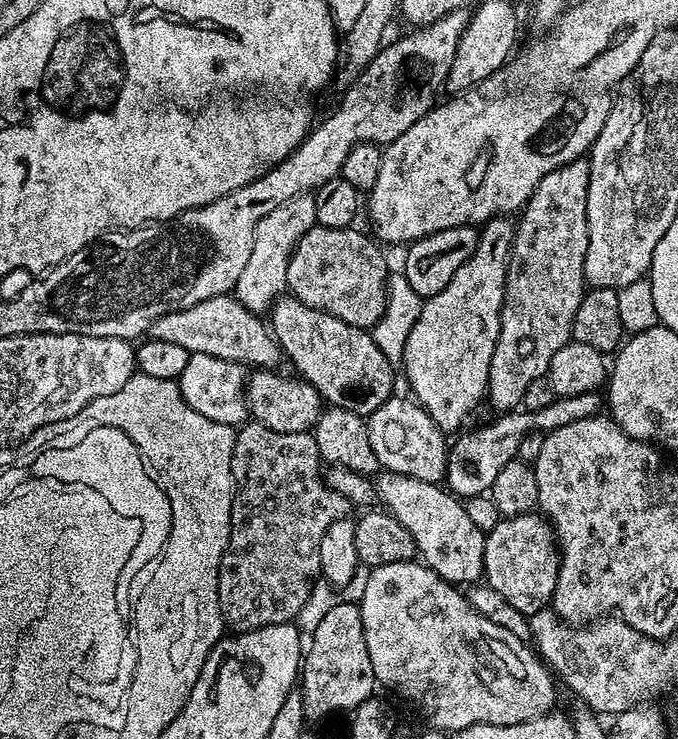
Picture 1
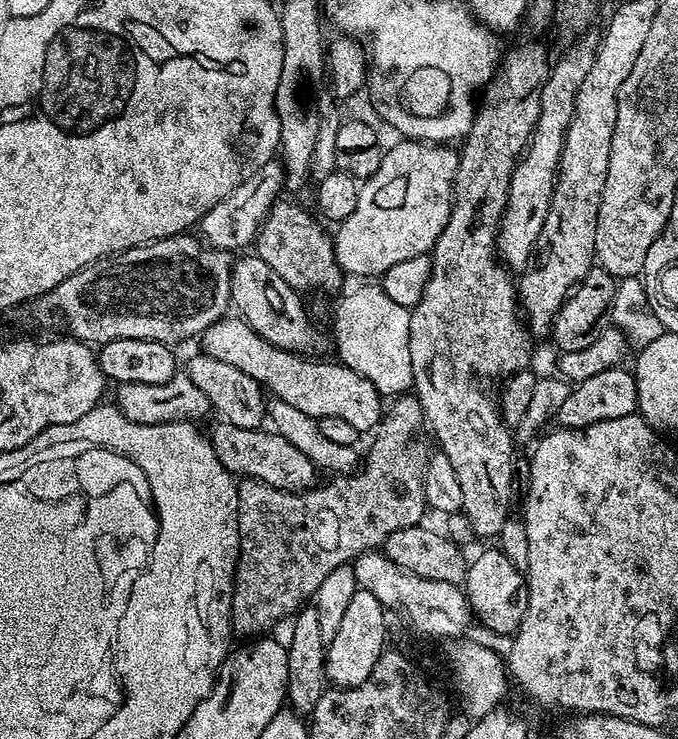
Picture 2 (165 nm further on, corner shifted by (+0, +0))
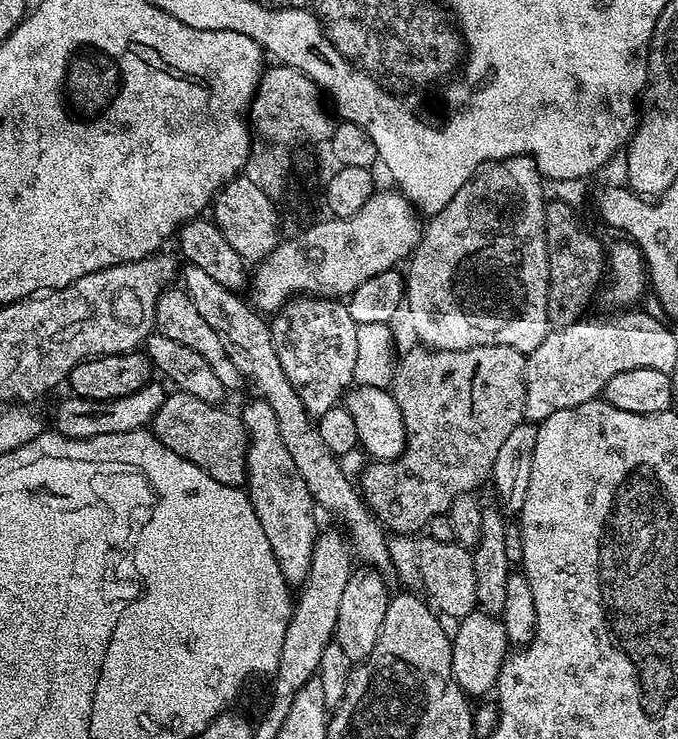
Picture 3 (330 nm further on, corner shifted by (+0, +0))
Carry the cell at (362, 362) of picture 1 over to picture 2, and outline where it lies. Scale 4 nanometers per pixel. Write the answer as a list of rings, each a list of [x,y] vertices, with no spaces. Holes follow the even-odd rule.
[[[255,254],[237,259],[230,274],[231,307],[237,308],[239,319],[245,320],[266,342],[287,352],[311,353],[311,348],[319,342],[320,336],[304,309],[301,293],[290,287],[262,258]]]

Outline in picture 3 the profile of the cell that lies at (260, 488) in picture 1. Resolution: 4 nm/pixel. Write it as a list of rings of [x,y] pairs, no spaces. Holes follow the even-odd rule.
[[[483,344],[477,348],[466,350],[442,350],[437,352],[423,346],[415,346],[404,357],[395,361],[392,369],[392,381],[390,391],[394,402],[398,402],[398,410],[402,410],[402,422],[406,426],[406,446],[404,452],[396,460],[378,460],[369,463],[363,469],[358,480],[358,488],[362,493],[363,501],[371,509],[372,514],[392,534],[417,534],[427,529],[430,518],[443,516],[450,510],[450,506],[459,496],[467,496],[475,493],[480,482],[491,473],[494,466],[494,458],[498,458],[498,449],[506,437],[514,431],[514,426],[525,423],[524,415],[524,362],[525,353],[515,344]]]

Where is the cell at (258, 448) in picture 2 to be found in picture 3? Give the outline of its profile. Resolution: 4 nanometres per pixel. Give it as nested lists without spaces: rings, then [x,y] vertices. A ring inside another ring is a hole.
[[[172,390],[165,395],[162,406],[158,406],[150,431],[166,450],[174,450],[174,454],[194,462],[210,478],[231,488],[239,488],[247,481],[248,431],[235,411],[227,412],[220,404],[207,404],[202,398],[194,398],[194,394]]]

